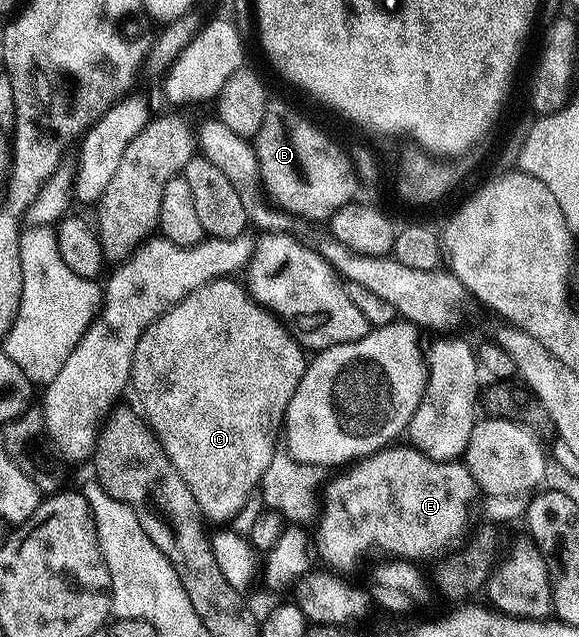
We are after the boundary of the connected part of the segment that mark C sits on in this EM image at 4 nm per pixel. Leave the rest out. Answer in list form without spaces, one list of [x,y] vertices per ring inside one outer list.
[[[232,277],[214,279],[212,282],[202,285],[198,290],[190,292],[184,300],[167,311],[165,315],[160,315],[142,333],[138,345],[134,349],[134,361],[132,362],[132,382],[131,390],[136,390],[135,402],[139,410],[148,421],[148,426],[158,437],[166,457],[182,473],[182,481],[190,485],[190,493],[194,493],[194,501],[200,503],[200,512],[204,514],[205,520],[224,525],[232,521],[237,513],[247,503],[252,492],[259,488],[266,473],[267,466],[270,465],[271,458],[274,457],[278,448],[278,440],[282,435],[284,426],[284,414],[290,405],[290,397],[294,397],[294,389],[298,389],[298,381],[302,381],[306,366],[306,351],[300,346],[295,335],[281,320],[277,319],[271,311],[261,307],[255,299],[251,298],[243,282],[235,283],[237,280]]]

